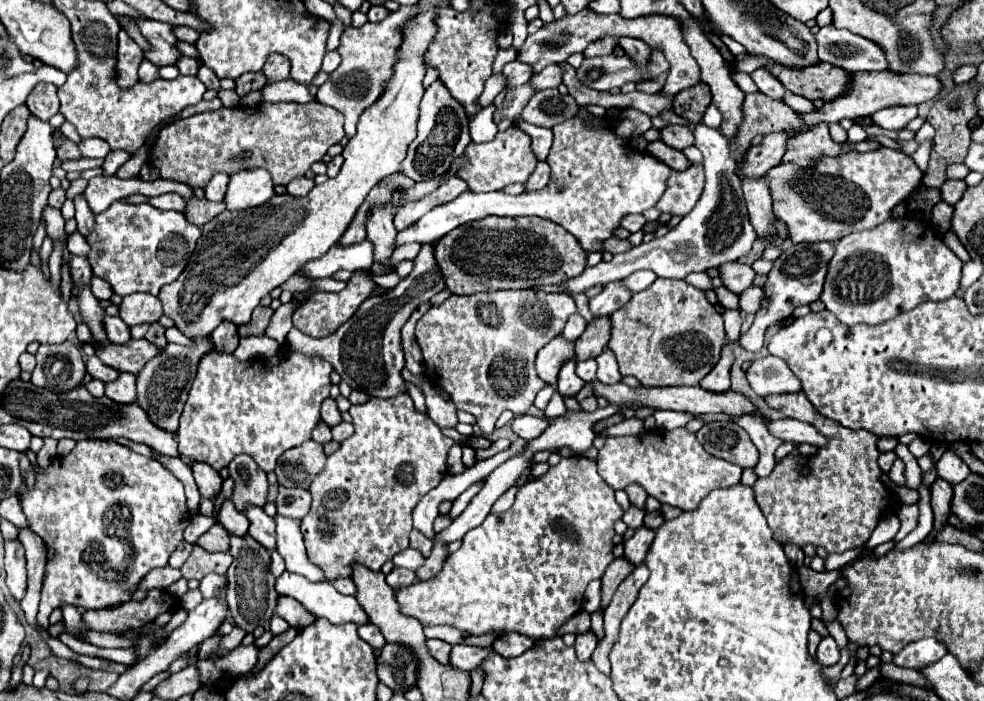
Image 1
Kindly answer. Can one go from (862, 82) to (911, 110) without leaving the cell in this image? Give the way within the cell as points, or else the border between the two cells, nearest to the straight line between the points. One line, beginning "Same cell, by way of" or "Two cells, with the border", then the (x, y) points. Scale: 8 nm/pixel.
Two cells, with the border (871, 116), (873, 115), (873, 113), (876, 113), (881, 109), (886, 109), (895, 105), (918, 106)

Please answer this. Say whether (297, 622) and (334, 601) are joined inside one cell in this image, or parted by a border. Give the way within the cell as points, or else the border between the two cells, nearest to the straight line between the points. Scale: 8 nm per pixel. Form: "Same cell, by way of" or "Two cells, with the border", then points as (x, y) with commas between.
Two cells, with the border (278, 596), (292, 597), (301, 603), (307, 611), (316, 616), (316, 618)

